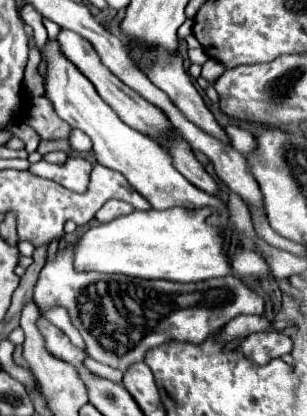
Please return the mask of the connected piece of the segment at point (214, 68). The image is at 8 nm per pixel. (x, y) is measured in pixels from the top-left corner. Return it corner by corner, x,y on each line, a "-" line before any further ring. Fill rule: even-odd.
208,59
204,65
202,65
202,77
206,77
210,83
214,83
222,71
226,71
226,67
222,67
222,63
218,63
216,59

